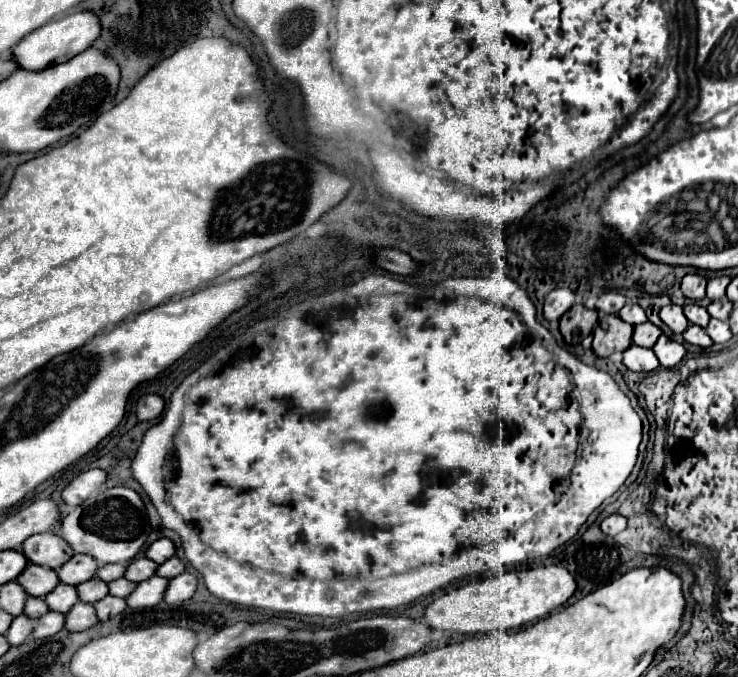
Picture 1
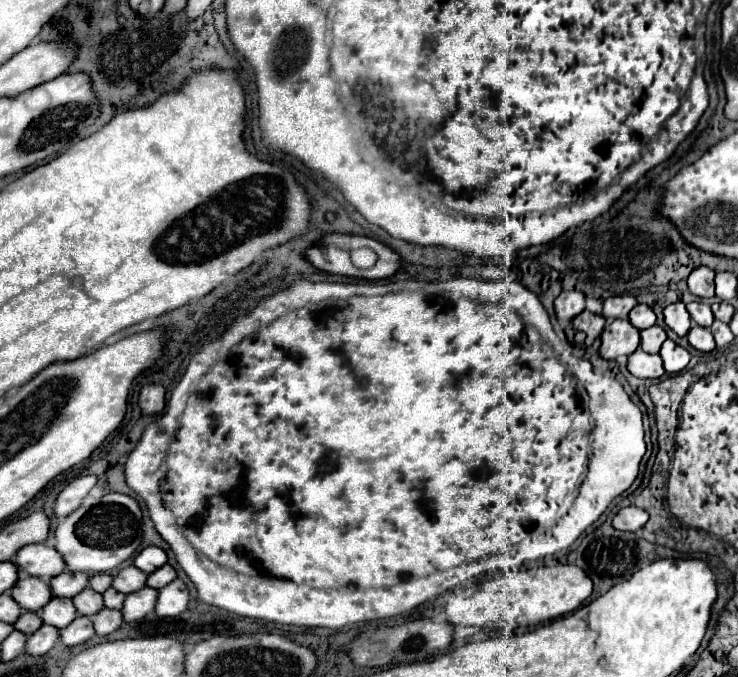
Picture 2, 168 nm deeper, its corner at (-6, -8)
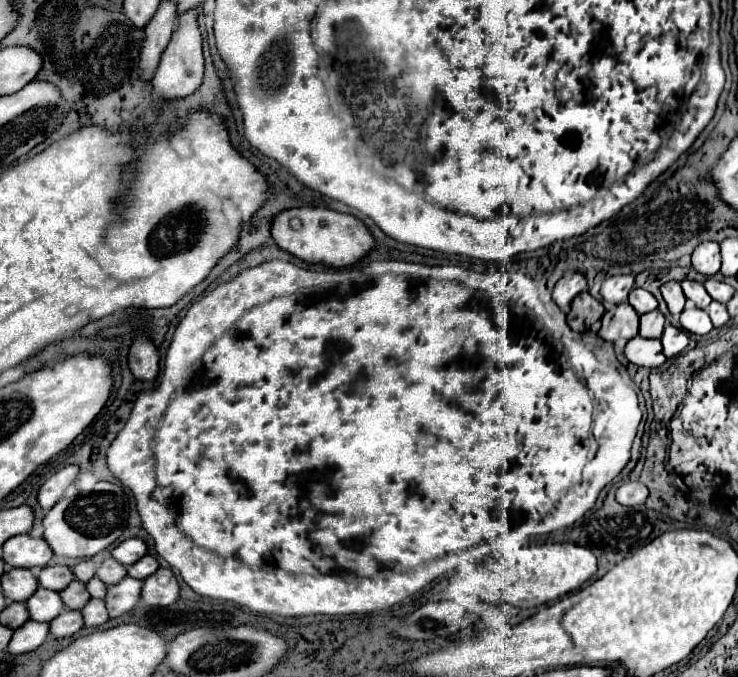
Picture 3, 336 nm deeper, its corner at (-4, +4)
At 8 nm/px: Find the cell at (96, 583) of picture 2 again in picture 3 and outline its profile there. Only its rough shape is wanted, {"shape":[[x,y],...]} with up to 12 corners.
{"shape":[[78,562],[72,568],[76,580],[94,578],[94,562]]}

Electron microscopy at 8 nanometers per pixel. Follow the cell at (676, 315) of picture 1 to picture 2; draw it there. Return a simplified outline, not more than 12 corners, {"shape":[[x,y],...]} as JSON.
{"shape":[[684,302],[666,306],[664,320],[680,338],[692,328]]}

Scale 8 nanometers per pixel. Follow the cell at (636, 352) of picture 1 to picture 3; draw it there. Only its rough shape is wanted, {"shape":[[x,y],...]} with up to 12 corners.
{"shape":[[628,340],[624,356],[632,364],[658,368],[666,362],[660,340]]}

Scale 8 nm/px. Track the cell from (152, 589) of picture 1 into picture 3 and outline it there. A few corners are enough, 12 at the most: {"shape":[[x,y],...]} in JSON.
{"shape":[[130,576],[108,586],[108,616],[130,612],[140,600],[142,582]]}

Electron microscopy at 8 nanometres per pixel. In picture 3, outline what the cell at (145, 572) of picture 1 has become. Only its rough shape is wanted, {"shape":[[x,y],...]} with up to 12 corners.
{"shape":[[106,558],[96,576],[104,584],[118,584],[126,576],[126,566]]}

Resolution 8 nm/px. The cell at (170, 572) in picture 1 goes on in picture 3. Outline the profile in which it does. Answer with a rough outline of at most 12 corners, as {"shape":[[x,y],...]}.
{"shape":[[142,556],[128,566],[128,576],[144,580],[158,570],[152,556]]}

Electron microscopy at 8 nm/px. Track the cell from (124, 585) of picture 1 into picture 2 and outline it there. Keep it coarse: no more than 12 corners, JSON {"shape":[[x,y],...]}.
{"shape":[[108,588],[104,594],[106,608],[122,608],[124,594]]}

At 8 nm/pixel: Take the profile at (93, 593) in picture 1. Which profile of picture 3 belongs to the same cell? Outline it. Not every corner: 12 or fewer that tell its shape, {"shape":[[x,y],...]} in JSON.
{"shape":[[74,580],[60,598],[68,610],[82,610],[90,600],[82,582]]}

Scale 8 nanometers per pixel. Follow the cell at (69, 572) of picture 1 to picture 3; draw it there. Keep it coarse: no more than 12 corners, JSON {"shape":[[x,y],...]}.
{"shape":[[46,566],[38,584],[62,592],[74,574],[66,566]]}

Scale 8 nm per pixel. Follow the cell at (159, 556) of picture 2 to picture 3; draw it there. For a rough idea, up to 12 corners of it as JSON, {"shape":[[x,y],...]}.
{"shape":[[140,538],[120,542],[110,554],[130,566],[146,554]]}

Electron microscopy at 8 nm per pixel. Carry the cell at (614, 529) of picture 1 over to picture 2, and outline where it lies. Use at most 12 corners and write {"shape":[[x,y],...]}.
{"shape":[[636,506],[622,508],[612,526],[636,532],[648,522],[648,514]]}

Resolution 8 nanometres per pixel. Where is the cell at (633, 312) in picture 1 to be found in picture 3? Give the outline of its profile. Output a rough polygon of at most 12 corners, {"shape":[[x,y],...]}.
{"shape":[[644,288],[630,292],[630,304],[638,314],[658,308],[656,298]]}

